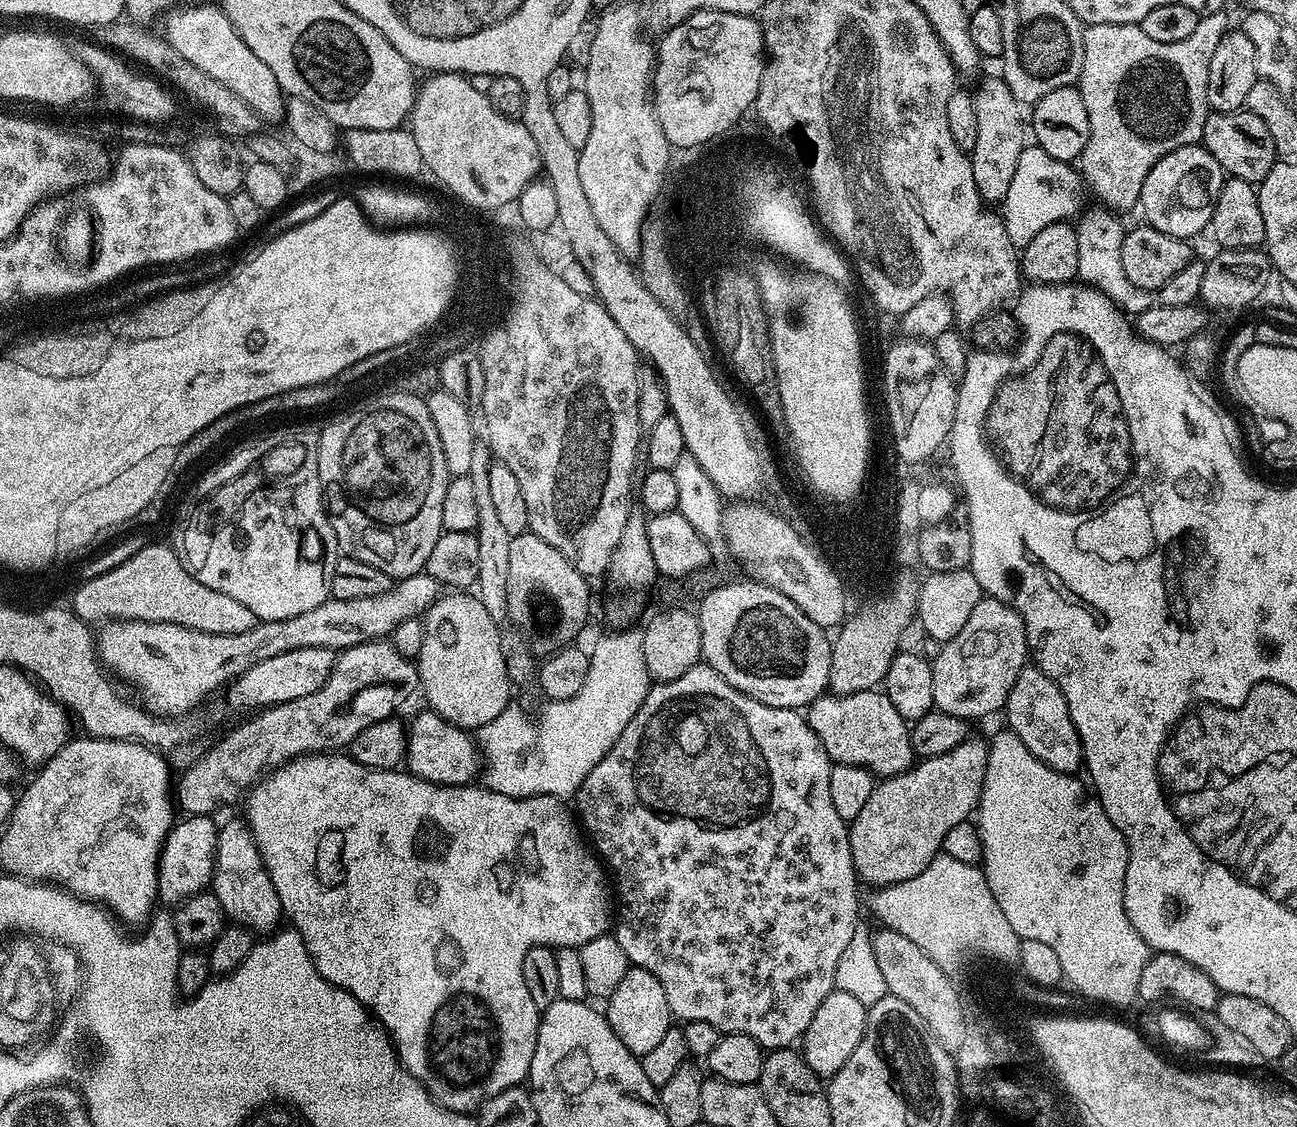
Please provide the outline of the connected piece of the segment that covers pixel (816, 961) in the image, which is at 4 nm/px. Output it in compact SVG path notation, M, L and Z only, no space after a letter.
M701 662L694 665L690 670L686 670L686 674L682 674L682 678L674 678L668 684L653 683L648 689L638 714L634 714L634 718L630 718L626 730L622 730L622 734L614 742L614 746L610 751L604 755L602 762L598 762L598 766L594 766L594 770L590 770L590 774L586 774L582 786L574 797L574 803L576 803L577 808L575 808L575 811L578 813L579 823L590 841L591 847L598 853L599 859L606 865L607 871L614 881L615 895L616 892L620 895L618 915L614 920L614 937L622 950L625 951L629 965L654 974L654 978L658 978L658 982L662 982L662 990L666 990L666 1002L677 1021L697 1020L698 1022L710 1022L710 1026L714 1026L721 1034L730 1032L746 1034L750 1038L754 1038L754 1042L758 1042L760 1047L765 1050L790 1048L803 1037L804 1032L814 1018L814 1014L818 1014L818 1006L822 1006L825 998L836 988L838 958L842 958L842 953L846 951L846 946L850 946L850 938L854 938L854 930L858 927L856 915L860 912L860 900L856 897L858 877L856 867L852 861L852 855L850 854L848 824L838 814L838 810L834 810L834 802L830 799L830 774L833 767L833 761L829 760L822 742L818 742L818 734L814 734L814 730L808 725L807 719L797 709L766 706L762 702L742 694L734 686L730 686L730 682L726 682L726 678L722 678L722 674L718 674L718 670L714 670L709 664Z

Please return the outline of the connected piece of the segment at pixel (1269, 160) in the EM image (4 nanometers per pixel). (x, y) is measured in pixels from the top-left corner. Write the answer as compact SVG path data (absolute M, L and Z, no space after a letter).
M1241 110L1239 112L1209 111L1204 127L1202 147L1210 154L1214 154L1216 161L1224 167L1225 173L1233 180L1245 180L1259 185L1260 181L1270 174L1276 165L1277 154L1274 150L1274 138L1270 138L1270 130L1266 130L1262 118L1253 112Z

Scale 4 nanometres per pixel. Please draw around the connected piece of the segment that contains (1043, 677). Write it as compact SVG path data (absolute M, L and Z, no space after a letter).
M1026 666L1018 674L1005 702L1003 715L1008 715L1008 724L1019 743L1034 754L1046 766L1059 772L1076 774L1084 763L1084 747L1078 738L1078 730L1070 718L1066 698L1062 690L1041 668Z

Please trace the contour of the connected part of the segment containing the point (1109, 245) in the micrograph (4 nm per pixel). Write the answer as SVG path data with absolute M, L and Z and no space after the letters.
M1095 206L1085 209L1077 219L1075 230L1078 234L1078 272L1077 277L1089 287L1093 287L1111 298L1113 304L1121 311L1135 316L1146 309L1153 307L1155 295L1141 287L1134 286L1126 275L1122 265L1122 242L1124 241L1125 227L1111 211Z

